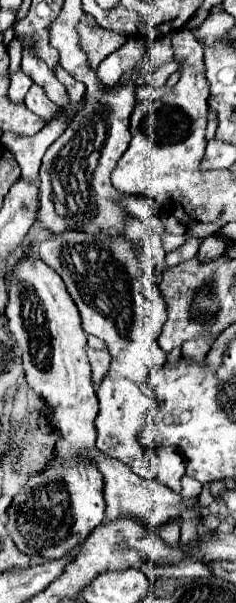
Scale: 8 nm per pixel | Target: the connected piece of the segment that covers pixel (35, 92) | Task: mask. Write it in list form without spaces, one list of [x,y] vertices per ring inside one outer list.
[[[33,85],[33,87],[29,89],[29,93],[27,93],[27,97],[25,97],[25,105],[27,105],[29,111],[33,111],[35,115],[39,115],[39,117],[43,117],[43,119],[53,119],[53,117],[57,117],[57,115],[61,113],[59,105],[55,105],[55,103],[47,97],[47,93],[43,91],[41,85]]]

